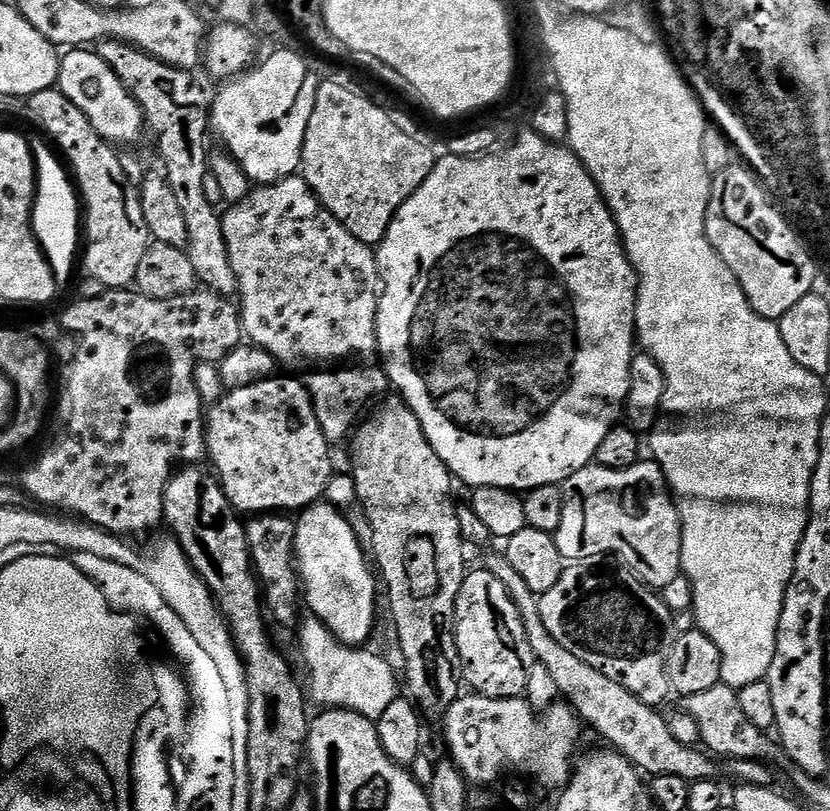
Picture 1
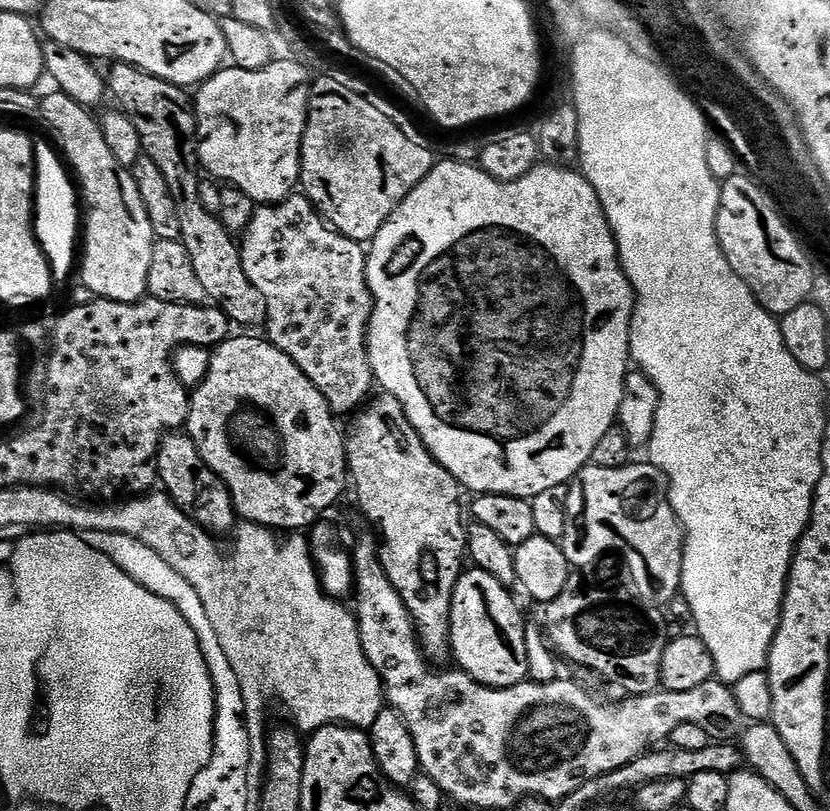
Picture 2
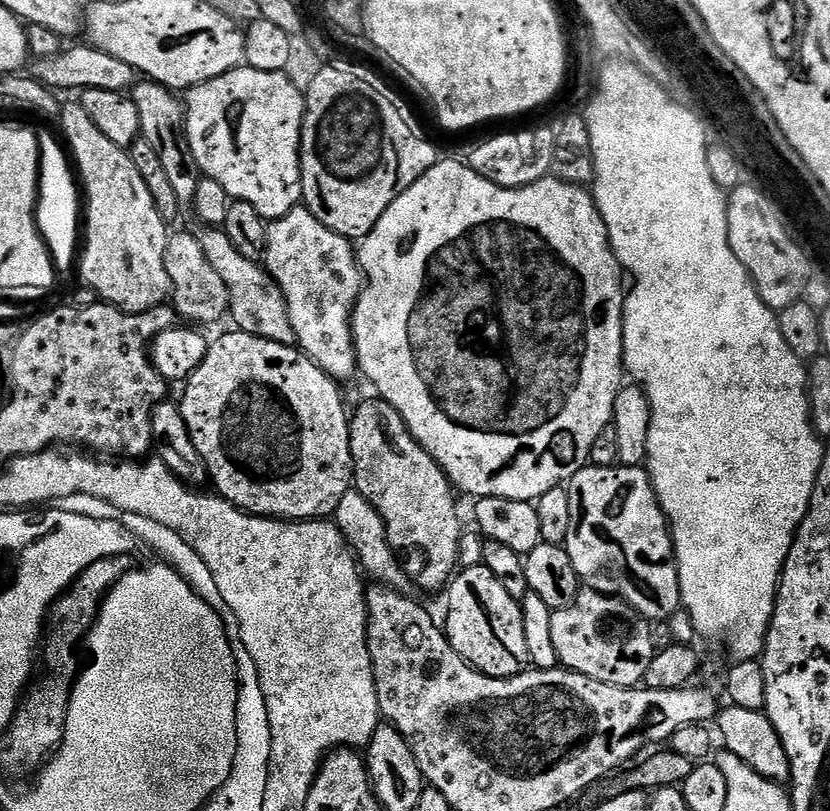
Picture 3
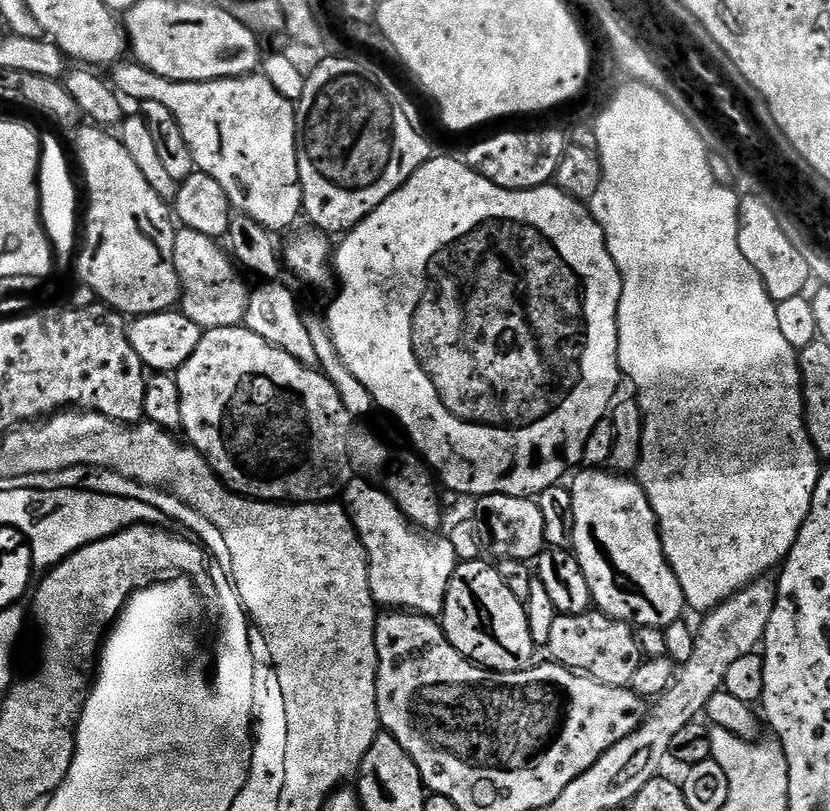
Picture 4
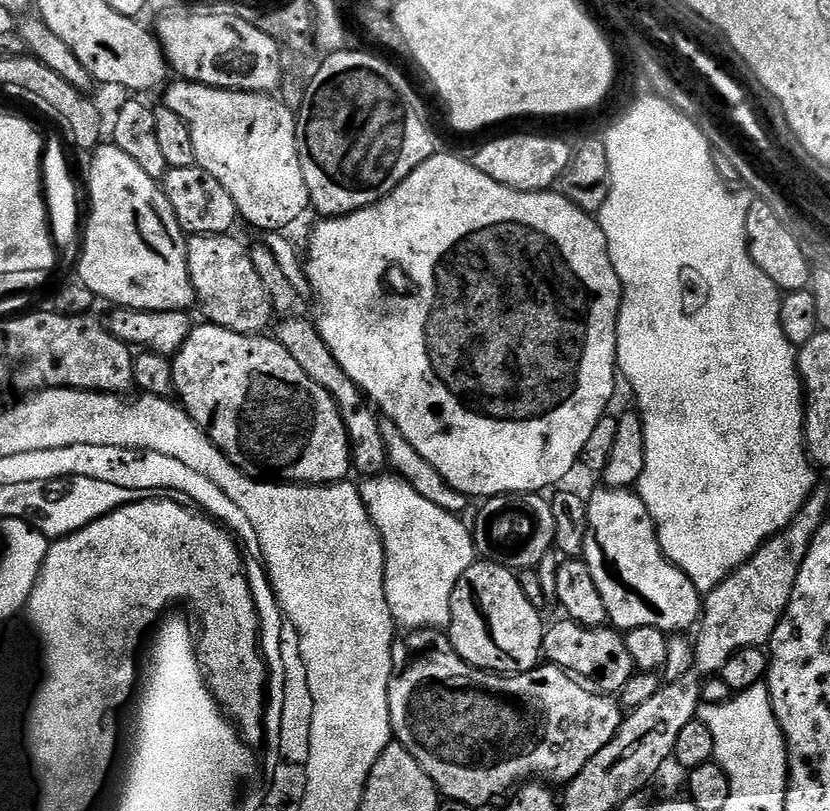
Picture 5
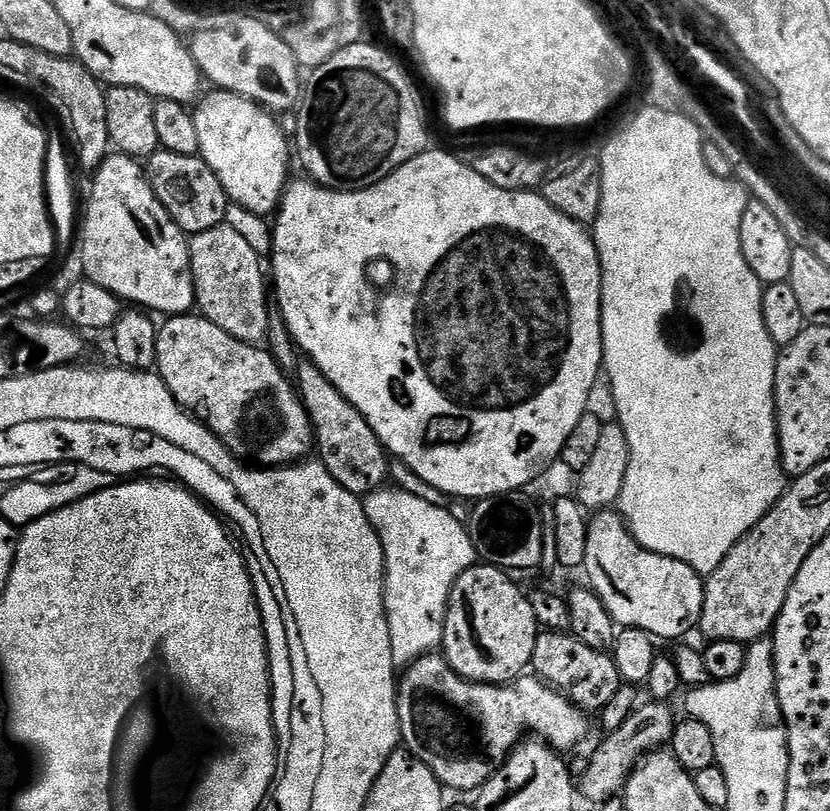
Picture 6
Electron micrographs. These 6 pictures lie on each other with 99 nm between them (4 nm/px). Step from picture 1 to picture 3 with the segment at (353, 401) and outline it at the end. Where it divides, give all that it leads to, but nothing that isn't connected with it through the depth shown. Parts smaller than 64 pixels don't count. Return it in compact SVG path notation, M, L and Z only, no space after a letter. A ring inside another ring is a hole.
M303 206L291 208L282 219L271 221L267 235L271 244L266 269L285 295L299 351L337 382L357 375L352 314L362 291L362 273L353 245L348 245L351 243L334 230L322 226Z

